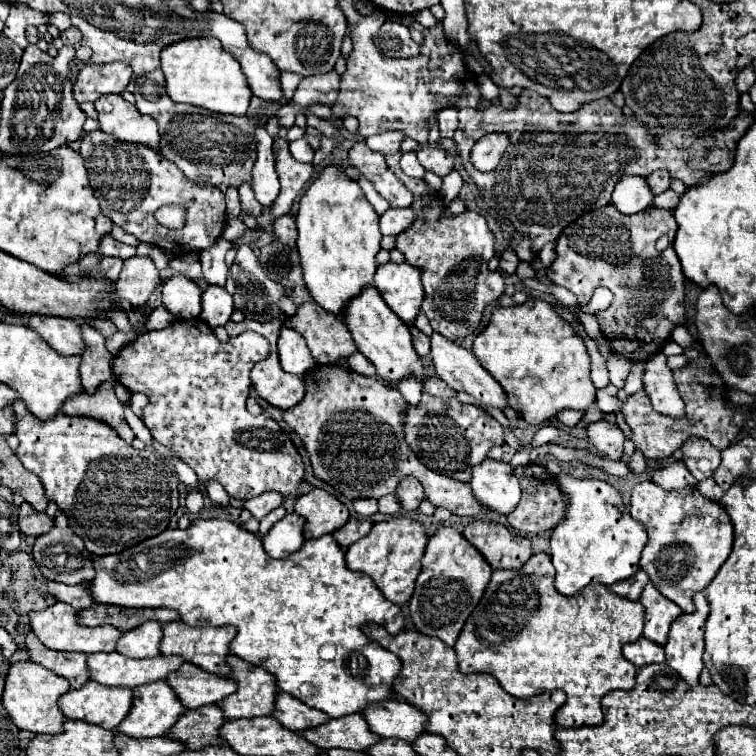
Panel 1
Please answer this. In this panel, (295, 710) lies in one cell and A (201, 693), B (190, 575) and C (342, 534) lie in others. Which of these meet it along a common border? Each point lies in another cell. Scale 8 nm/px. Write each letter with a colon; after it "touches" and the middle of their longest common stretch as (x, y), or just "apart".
A: apart
B: touches (305, 703)
C: apart

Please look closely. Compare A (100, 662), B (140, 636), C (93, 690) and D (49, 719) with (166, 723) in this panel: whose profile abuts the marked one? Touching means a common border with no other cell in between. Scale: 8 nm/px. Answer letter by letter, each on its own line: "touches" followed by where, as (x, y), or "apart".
A: touches (149, 683)
B: apart
C: touches (129, 710)
D: apart

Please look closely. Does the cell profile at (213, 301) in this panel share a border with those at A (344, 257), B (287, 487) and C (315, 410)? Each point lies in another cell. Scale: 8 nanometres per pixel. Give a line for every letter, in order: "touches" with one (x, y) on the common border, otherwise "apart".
A: apart
B: touches (205, 323)
C: apart

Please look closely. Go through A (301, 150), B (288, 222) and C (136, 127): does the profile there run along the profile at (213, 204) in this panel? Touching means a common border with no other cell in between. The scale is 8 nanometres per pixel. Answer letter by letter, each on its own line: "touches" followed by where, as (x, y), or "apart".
A: apart
B: apart
C: touches (127, 141)

